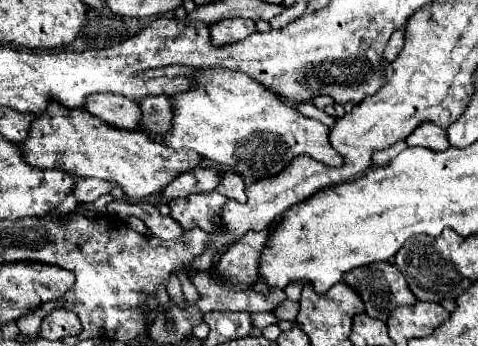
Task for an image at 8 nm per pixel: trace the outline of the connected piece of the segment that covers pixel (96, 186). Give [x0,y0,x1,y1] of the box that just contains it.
[73,178,115,204]

